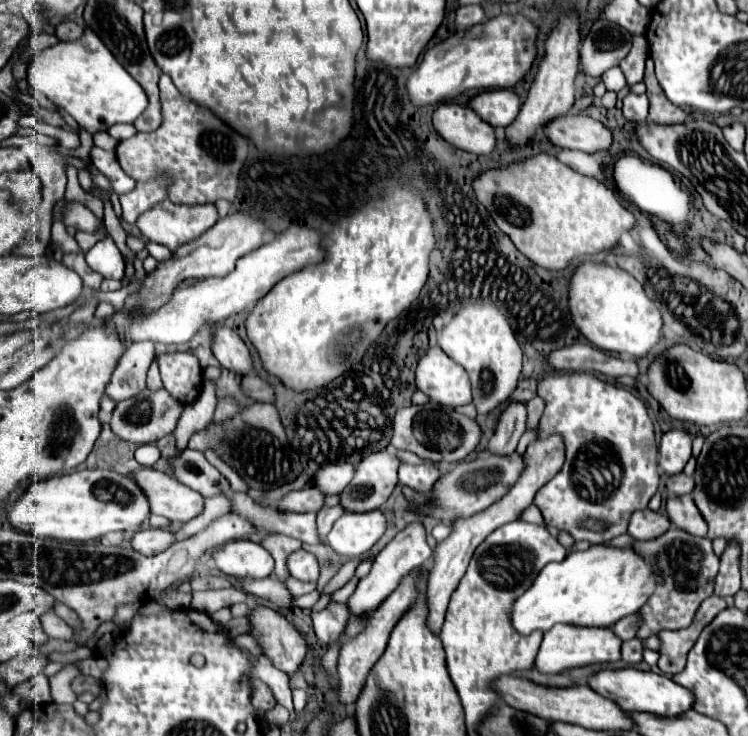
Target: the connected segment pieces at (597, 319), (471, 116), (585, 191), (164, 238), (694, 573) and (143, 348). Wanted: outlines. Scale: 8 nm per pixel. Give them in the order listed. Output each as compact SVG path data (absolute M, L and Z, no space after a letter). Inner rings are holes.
M584 261L570 277L568 307L576 329L598 349L644 357L660 339L662 317L646 297L644 287L624 269L598 261Z
M442 103L432 113L432 123L440 137L462 151L488 155L496 147L494 127L482 121L470 107L458 103Z
M538 153L524 161L502 165L498 169L488 169L472 181L472 187L476 191L476 199L480 199L486 211L492 215L494 223L512 239L516 249L544 269L564 269L574 257L612 249L618 243L620 235L624 231L630 231L634 225L632 213L618 203L612 189L608 189L594 177L586 177L570 169L568 165L546 153Z
M164 201L164 203L156 203L156 207L150 207L144 215L140 215L140 219L136 221L136 227L140 229L142 235L146 235L148 241L166 245L170 251L174 251L178 245L200 237L216 221L218 221L218 213L216 213L216 207L214 205L192 205L192 207L184 207L184 205L176 205L172 201Z
M670 527L662 537L650 541L636 541L634 551L646 557L654 567L658 585L648 603L640 609L644 621L638 629L640 639L648 639L664 629L684 629L692 623L694 613L700 603L714 593L714 579L718 575L718 557L712 551L712 541L708 537L688 535L678 527Z
M134 343L120 359L106 387L106 397L118 401L138 395L146 387L146 371L154 359L154 343Z

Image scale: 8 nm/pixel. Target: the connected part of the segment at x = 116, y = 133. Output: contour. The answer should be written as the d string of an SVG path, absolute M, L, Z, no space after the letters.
M118 123L118 125L108 127L108 133L110 133L114 139L122 141L122 139L132 137L132 135L136 133L136 129L134 129L134 125L130 125L130 123Z

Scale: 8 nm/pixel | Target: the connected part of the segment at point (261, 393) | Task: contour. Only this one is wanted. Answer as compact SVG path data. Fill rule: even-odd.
M246 375L246 377L242 377L240 389L242 389L244 395L248 395L248 397L254 399L254 401L272 403L272 399L274 399L274 391L270 389L270 385L268 385L266 381L262 381L260 377L256 377L256 375Z

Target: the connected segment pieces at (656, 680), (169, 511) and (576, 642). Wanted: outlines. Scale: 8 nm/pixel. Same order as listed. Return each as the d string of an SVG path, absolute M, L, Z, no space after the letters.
M634 667L626 669L602 669L588 679L588 687L598 691L598 695L614 701L624 711L648 711L654 715L680 715L682 711L692 707L692 693L674 683L672 679L648 671L640 671Z
M140 467L130 473L136 479L136 485L142 487L144 495L148 495L150 513L162 515L170 521L186 523L202 513L204 497L198 491L182 485L168 473L156 471L152 467Z
M558 623L556 627L544 633L544 641L536 657L536 667L542 673L556 675L570 667L580 667L580 665L598 663L598 661L618 661L620 647L622 647L622 639L610 627L572 627L566 623L562 625Z

